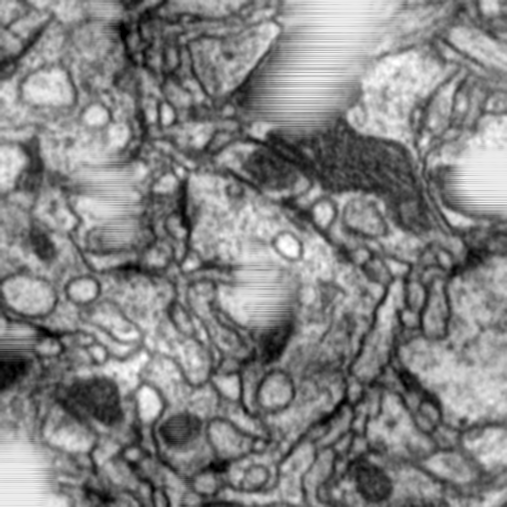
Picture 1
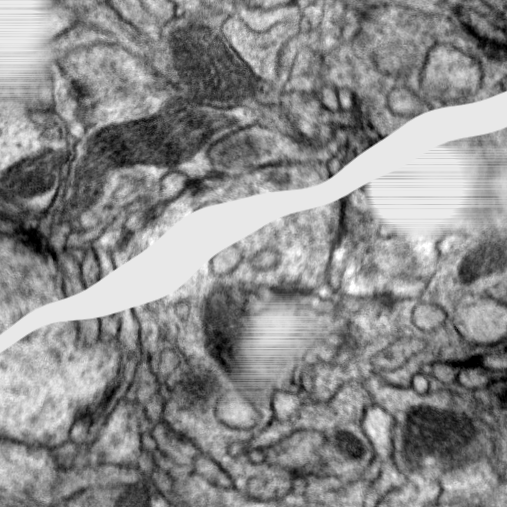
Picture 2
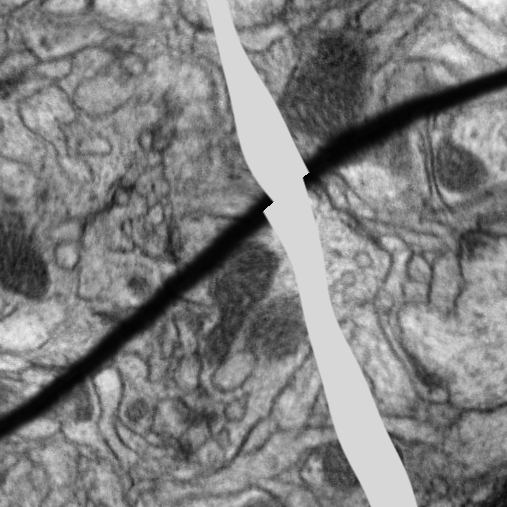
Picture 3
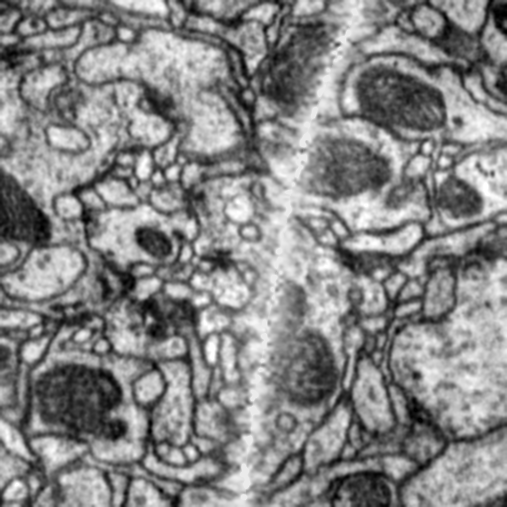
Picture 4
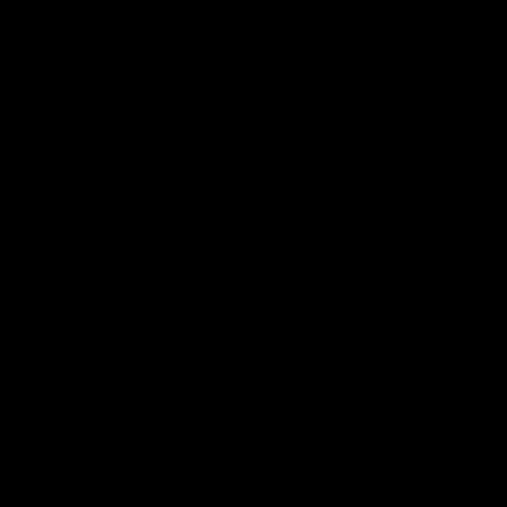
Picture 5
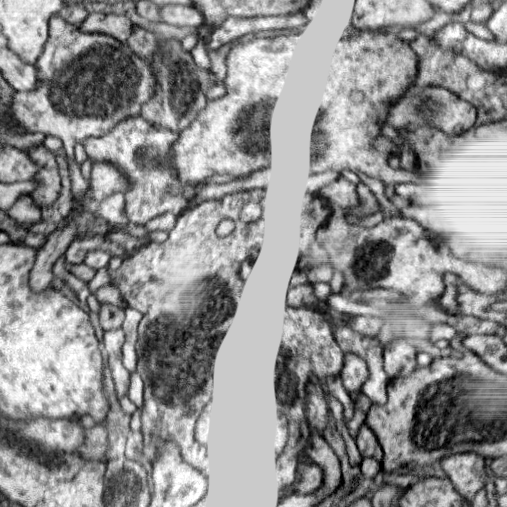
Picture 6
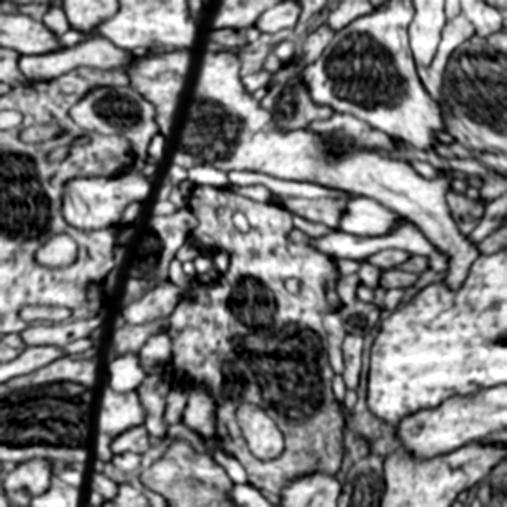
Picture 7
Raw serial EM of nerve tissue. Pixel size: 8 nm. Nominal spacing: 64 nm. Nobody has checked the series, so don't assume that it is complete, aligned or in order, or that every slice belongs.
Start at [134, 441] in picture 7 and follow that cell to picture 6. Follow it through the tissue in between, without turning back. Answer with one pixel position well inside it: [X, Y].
[367, 443]

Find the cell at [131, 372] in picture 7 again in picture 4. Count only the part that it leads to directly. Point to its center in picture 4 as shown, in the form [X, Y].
[147, 390]

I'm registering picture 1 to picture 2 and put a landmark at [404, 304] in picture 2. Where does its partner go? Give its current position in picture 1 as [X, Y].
[107, 277]

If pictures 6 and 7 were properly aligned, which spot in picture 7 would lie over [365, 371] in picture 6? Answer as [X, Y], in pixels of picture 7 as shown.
[137, 360]

